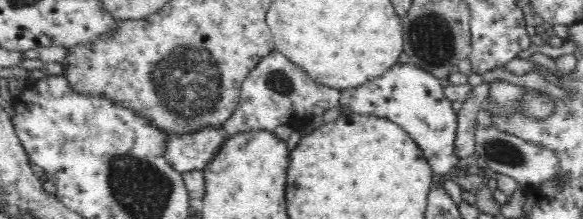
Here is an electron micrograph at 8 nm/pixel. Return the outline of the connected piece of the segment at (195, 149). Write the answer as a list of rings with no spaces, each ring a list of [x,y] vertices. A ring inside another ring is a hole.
[[[207,126],[195,132],[168,136],[165,158],[179,172],[205,170],[229,136],[221,133],[222,126]]]

